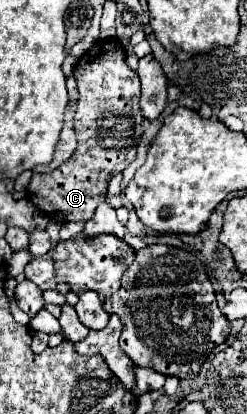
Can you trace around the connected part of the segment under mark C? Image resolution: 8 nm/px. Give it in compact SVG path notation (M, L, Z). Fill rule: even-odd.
M98 39L96 45L86 51L76 67L74 67L74 79L78 85L78 103L76 103L76 115L74 115L74 129L78 135L78 147L66 163L60 165L60 169L42 175L34 173L28 183L28 199L36 205L38 211L46 213L54 221L88 221L92 219L96 207L106 197L106 187L112 175L122 173L134 159L136 159L136 147L140 143L140 137L144 133L144 117L140 115L140 79L136 71L132 71L126 65L126 51L120 45L118 39Z

